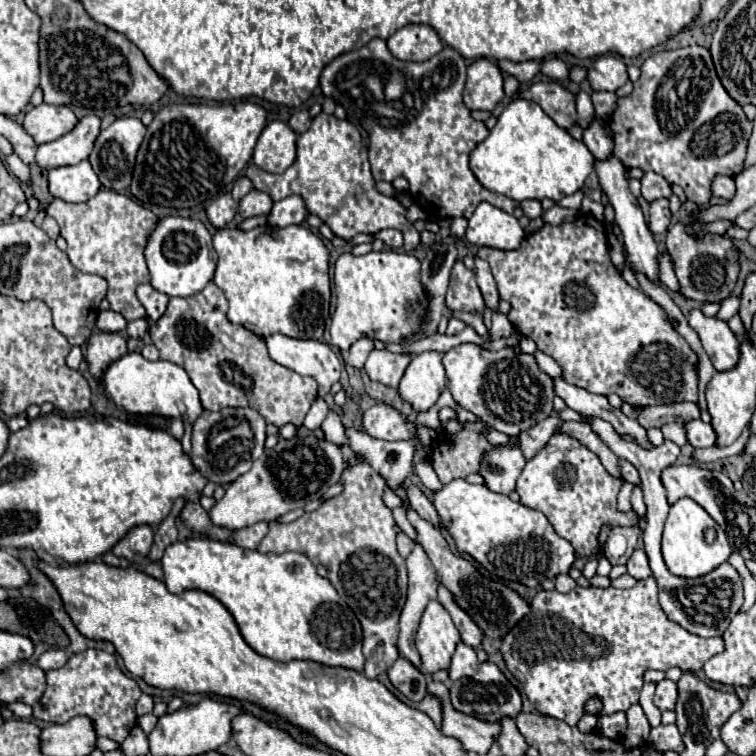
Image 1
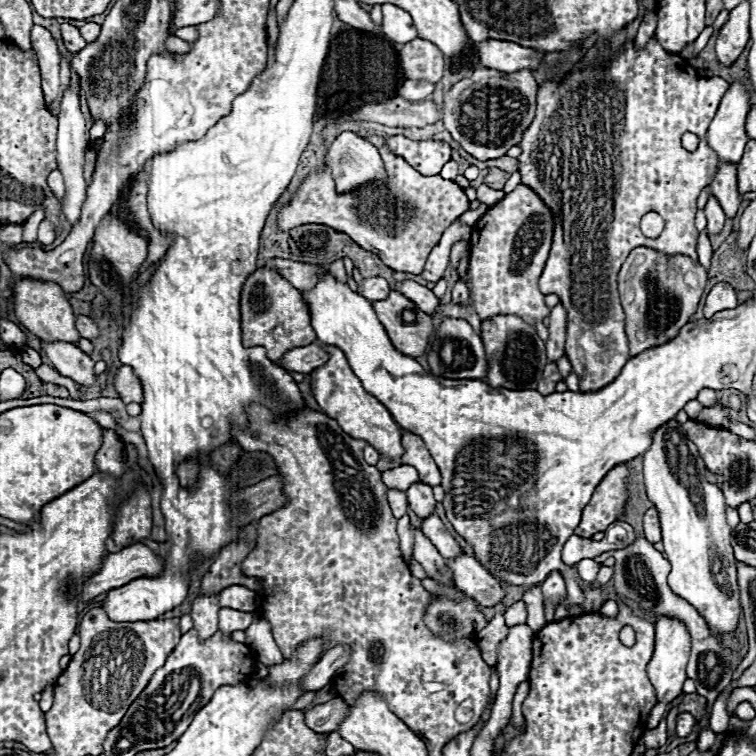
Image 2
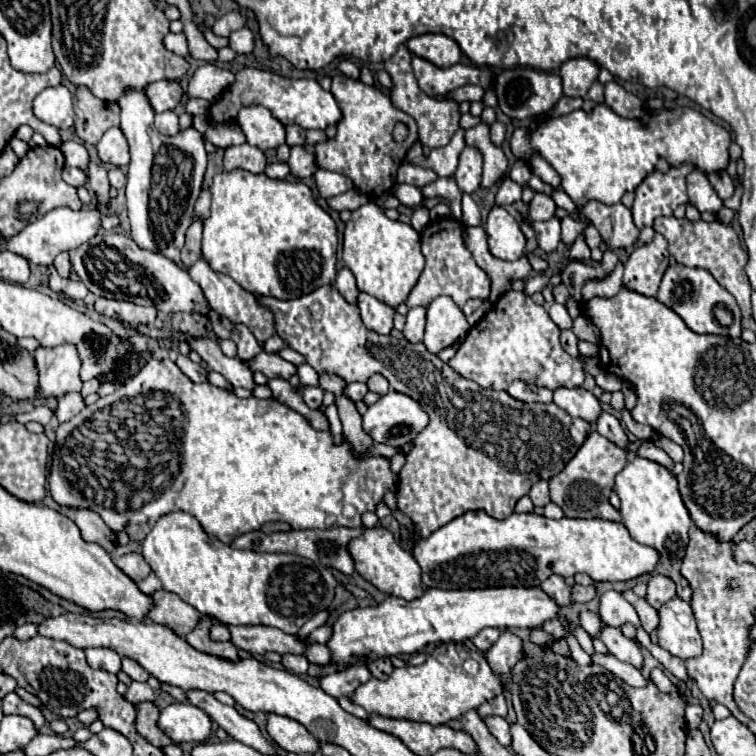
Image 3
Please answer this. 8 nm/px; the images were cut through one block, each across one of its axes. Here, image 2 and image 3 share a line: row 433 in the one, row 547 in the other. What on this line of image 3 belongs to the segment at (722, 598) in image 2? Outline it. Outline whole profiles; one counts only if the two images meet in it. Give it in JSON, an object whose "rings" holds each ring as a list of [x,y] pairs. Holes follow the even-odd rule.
{"rings":[[[634,456],[616,476],[614,490],[620,496],[622,524],[628,528],[630,536],[640,544],[656,548],[662,556],[662,562],[678,564],[688,546],[688,528],[692,526],[692,520],[680,498],[674,474],[648,458]]]}

